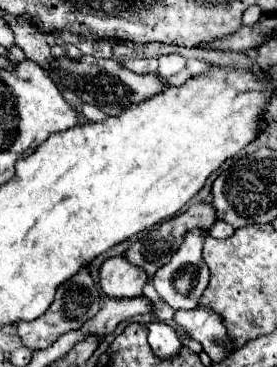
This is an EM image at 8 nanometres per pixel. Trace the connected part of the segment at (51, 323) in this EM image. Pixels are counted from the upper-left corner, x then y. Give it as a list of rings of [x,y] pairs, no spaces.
[[[83,268],[79,270],[73,278],[69,278],[67,282],[63,282],[57,288],[55,300],[53,304],[47,308],[45,314],[41,314],[39,318],[31,320],[31,322],[19,322],[17,324],[17,334],[21,336],[23,344],[31,350],[43,350],[47,346],[51,346],[61,334],[79,328],[81,324],[85,324],[89,318],[93,318],[101,308],[101,292],[97,282],[89,276],[89,270]]]

